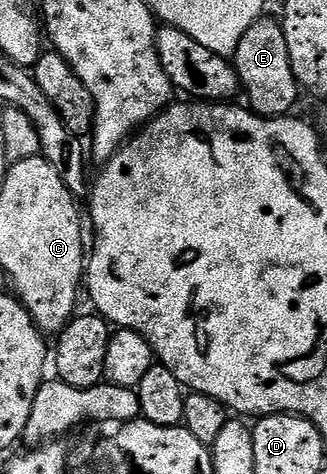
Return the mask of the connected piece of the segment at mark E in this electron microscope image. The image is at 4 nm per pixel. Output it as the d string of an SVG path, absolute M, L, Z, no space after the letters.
M261 16L253 26L246 28L246 36L242 36L234 55L234 65L243 97L248 97L247 105L252 113L261 118L282 118L293 113L292 105L302 94L302 87L290 64L290 48L286 44L283 25L268 17Z

